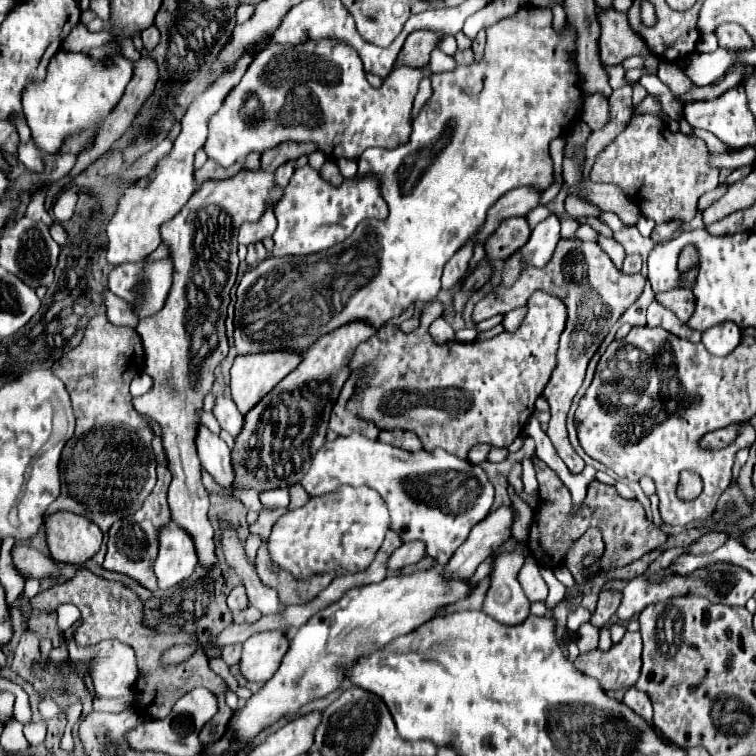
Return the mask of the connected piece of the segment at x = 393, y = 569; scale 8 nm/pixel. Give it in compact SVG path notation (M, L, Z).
M405 543L405 545L401 545L399 549L393 551L393 555L387 561L387 575L397 573L405 565L417 563L421 557L425 557L425 549L423 549L421 543Z

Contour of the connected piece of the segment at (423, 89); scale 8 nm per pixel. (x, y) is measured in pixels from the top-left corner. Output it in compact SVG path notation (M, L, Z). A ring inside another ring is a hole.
M423 79L421 85L419 85L419 91L417 91L414 97L413 117L415 117L416 114L419 114L421 107L423 107L423 103L431 97L431 93L433 93L433 89L431 89L431 81L429 81L429 79Z

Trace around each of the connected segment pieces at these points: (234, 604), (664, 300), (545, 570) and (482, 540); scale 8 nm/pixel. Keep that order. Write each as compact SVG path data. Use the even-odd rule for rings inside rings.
M237 585L237 587L229 593L227 605L229 605L229 609L231 609L233 613L239 613L239 611L243 611L243 609L249 605L247 593L245 593L245 587L243 587L243 585Z
M673 289L665 293L657 293L657 301L667 309L671 309L673 313L677 313L677 317L683 319L685 323L695 311L695 295L691 289Z
M540 566L540 573L549 587L548 597L545 601L545 605L547 608L547 616L552 617L553 610L563 599L566 588L556 579L551 568Z
M497 507L495 511L479 521L465 543L455 551L451 561L443 567L447 577L469 579L481 561L485 561L501 543L511 537L511 527L515 521L515 511L511 507Z

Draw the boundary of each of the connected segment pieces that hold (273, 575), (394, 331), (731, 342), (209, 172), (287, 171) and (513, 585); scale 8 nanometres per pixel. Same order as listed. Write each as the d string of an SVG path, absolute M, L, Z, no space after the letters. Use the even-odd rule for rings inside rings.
M263 543L257 551L257 575L261 577L261 583L267 587L273 587L283 605L301 605L301 603L309 603L311 599L315 599L329 583L331 583L331 575L329 573L321 573L321 575L311 575L307 579L295 579L289 571L283 571L281 567L277 567L267 551L267 543Z
M535 293L527 303L527 317L515 331L503 331L501 335L487 341L463 343L449 341L439 345L431 339L427 327L443 311L443 303L433 301L423 307L421 325L405 335L395 325L383 325L373 337L363 341L353 355L351 369L367 365L367 377L357 385L353 401L349 401L349 411L373 421L379 429L409 429L419 439L425 451L445 449L461 459L465 453L477 445L487 443L491 447L509 447L525 421L535 411L535 399L543 393L553 369L557 367L559 337L567 323L567 307L559 297L547 293Z
M721 323L713 325L707 331L703 331L703 345L711 355L723 357L729 355L741 341L741 329L733 323Z
M208 159L203 167L195 171L197 187L207 179L224 180L236 175L241 169L241 163L235 162L231 167L225 169L212 159Z
M289 161L289 163L281 165L281 167L275 171L275 183L277 183L279 187L285 187L285 185L289 183L289 179L291 179L291 175L293 175L293 165L295 165L295 161Z
M523 541L515 545L515 551L501 553L495 559L491 589L483 603L483 611L503 625L519 625L529 615L529 601L517 581L517 573L525 563L521 547Z

